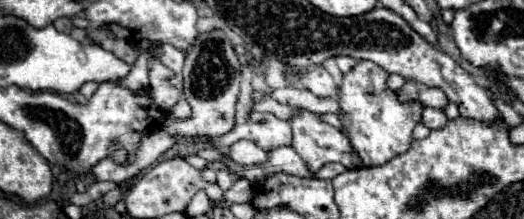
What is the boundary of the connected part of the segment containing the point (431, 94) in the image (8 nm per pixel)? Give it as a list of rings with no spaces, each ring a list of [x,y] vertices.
[[[420,87],[420,103],[426,107],[434,107],[434,109],[444,109],[448,105],[446,95],[436,89],[436,87]]]

